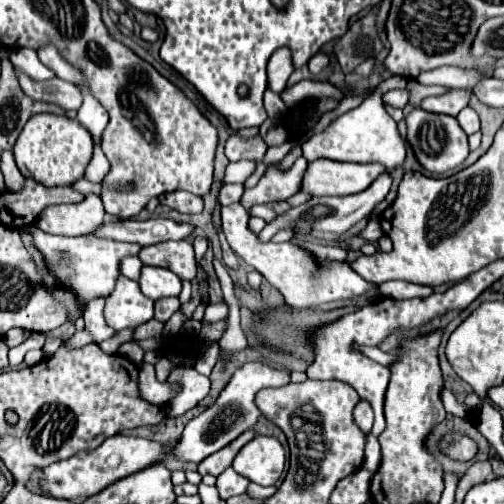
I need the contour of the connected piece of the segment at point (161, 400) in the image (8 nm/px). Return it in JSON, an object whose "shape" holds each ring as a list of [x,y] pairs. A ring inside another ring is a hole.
{"shape":[[[151,364],[141,366],[139,390],[141,390],[141,396],[145,400],[149,400],[151,404],[157,404],[157,406],[165,406],[175,392],[173,386],[169,386],[167,382],[157,382],[155,380],[155,370],[153,370]]]}

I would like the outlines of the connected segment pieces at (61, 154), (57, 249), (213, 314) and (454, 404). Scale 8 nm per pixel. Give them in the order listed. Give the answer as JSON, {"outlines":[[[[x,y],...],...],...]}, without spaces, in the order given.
{"outlines":[[[[35,114],[21,130],[13,152],[25,178],[35,178],[43,186],[71,186],[83,176],[91,160],[93,138],[79,120],[57,114]]],[[[35,226],[23,228],[31,234],[35,248],[43,254],[43,260],[49,268],[49,274],[59,282],[59,288],[67,290],[77,302],[81,314],[87,310],[87,304],[97,298],[107,298],[113,288],[117,278],[121,276],[121,260],[127,256],[137,256],[141,246],[139,244],[129,244],[129,242],[113,242],[113,240],[103,240],[92,234],[77,236],[61,236],[41,232]]],[[[219,302],[219,304],[209,304],[207,310],[205,310],[205,316],[203,316],[203,324],[211,324],[211,322],[217,322],[217,320],[223,320],[227,316],[227,304],[225,302]]],[[[445,387],[441,392],[441,401],[448,414],[460,417],[465,421],[471,422],[468,408],[465,405],[459,404],[455,396]]]]}

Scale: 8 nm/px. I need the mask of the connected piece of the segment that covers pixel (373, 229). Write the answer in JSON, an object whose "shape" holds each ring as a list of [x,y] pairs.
{"shape":[[[379,220],[369,222],[369,224],[367,224],[367,228],[361,232],[361,236],[363,236],[365,240],[369,240],[369,242],[377,242],[377,240],[383,236],[381,226],[379,226]]]}

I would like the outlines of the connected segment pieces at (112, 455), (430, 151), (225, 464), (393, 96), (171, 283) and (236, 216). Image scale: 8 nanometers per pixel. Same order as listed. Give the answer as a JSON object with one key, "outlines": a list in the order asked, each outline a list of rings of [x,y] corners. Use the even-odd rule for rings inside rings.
{"outlines":[[[[117,434],[107,438],[103,446],[99,446],[95,452],[81,452],[69,460],[55,462],[43,468],[43,488],[49,490],[55,498],[65,498],[65,500],[87,498],[93,496],[95,492],[101,492],[107,484],[123,476],[129,476],[131,472],[139,472],[139,468],[147,468],[147,464],[153,464],[163,458],[165,458],[165,450],[159,442],[151,442],[139,436]]],[[[415,108],[411,114],[405,116],[405,120],[407,120],[407,140],[413,146],[417,158],[425,170],[441,174],[441,172],[447,172],[455,166],[463,164],[463,160],[469,156],[467,134],[459,126],[457,118],[447,116],[447,114],[431,114],[421,108]]],[[[247,430],[243,432],[241,436],[237,436],[231,444],[227,444],[225,448],[221,448],[219,452],[207,456],[201,464],[199,464],[199,474],[205,476],[205,474],[211,474],[211,476],[219,476],[223,470],[227,470],[235,458],[235,454],[255,436],[253,430]]],[[[403,88],[403,90],[389,90],[385,96],[383,96],[385,104],[391,104],[391,106],[397,106],[397,108],[405,108],[407,102],[409,102],[409,90]]],[[[145,266],[139,278],[139,286],[145,296],[149,296],[151,300],[159,300],[167,296],[179,296],[181,278],[167,268]]],[[[229,204],[221,207],[222,231],[227,236],[229,246],[235,254],[239,254],[245,264],[259,270],[271,286],[275,286],[291,306],[315,306],[325,302],[337,302],[337,300],[351,300],[357,296],[367,294],[369,290],[375,290],[377,286],[361,278],[345,260],[323,260],[319,262],[307,248],[301,248],[293,242],[261,242],[259,236],[249,228],[249,212],[241,204]]]]}

